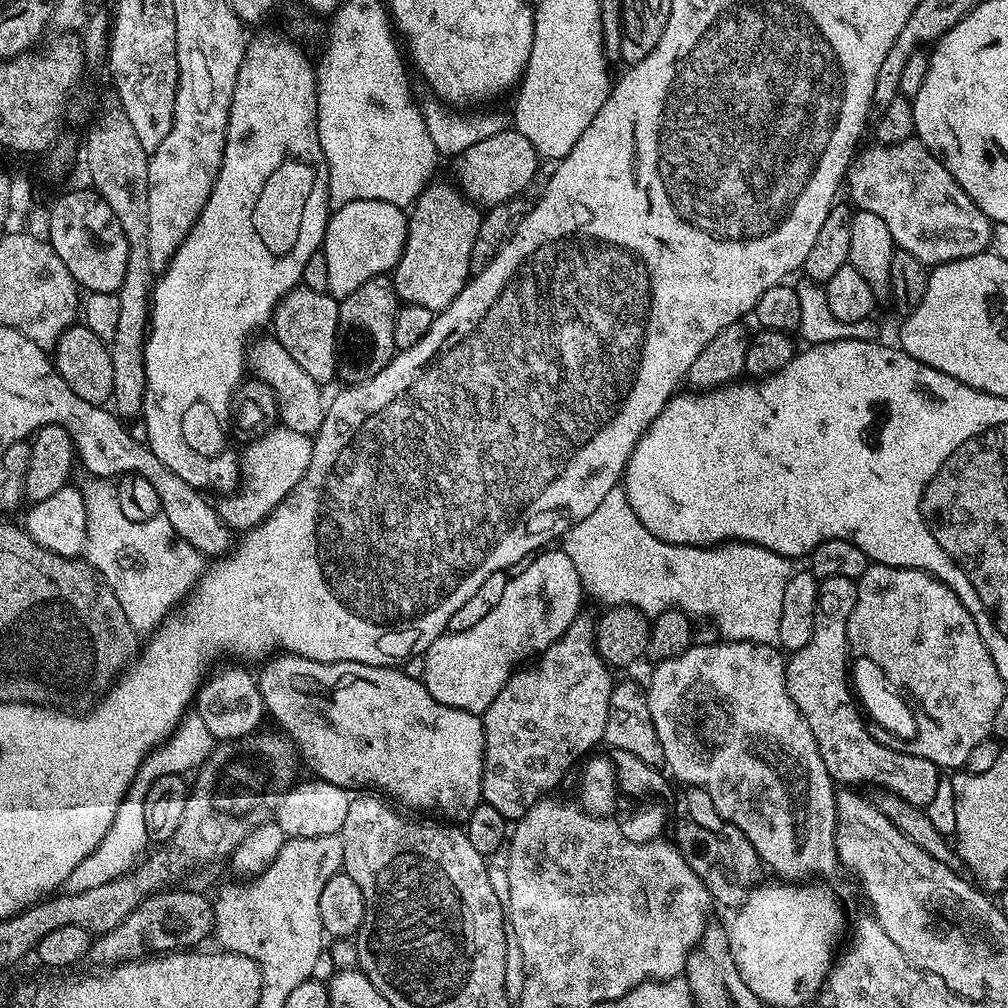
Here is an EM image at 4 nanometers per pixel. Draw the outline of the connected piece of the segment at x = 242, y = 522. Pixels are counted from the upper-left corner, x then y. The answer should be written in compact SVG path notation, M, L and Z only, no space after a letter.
M283 426L271 428L270 431L251 441L248 448L239 457L241 481L238 490L225 495L218 511L224 523L233 530L257 528L269 514L277 508L294 486L302 482L302 474L310 470L312 457L312 436L298 434L298 430L290 430Z

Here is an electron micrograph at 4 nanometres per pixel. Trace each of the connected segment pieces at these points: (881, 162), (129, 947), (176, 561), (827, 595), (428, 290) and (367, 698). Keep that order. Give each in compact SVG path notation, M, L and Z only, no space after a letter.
M913 138L897 144L873 143L864 153L853 159L846 173L846 192L859 211L878 214L890 229L892 240L901 252L914 254L925 266L945 264L958 258L970 258L989 251L992 243L993 223L972 199L958 186L958 182L940 163L940 159L926 145Z
M164 888L152 893L130 914L108 932L97 935L82 962L88 970L100 970L139 960L142 957L164 954L179 948L198 946L215 931L215 905L213 901L192 890Z
M89 477L86 480L80 488L87 512L85 559L110 586L132 628L138 634L151 633L163 624L171 612L178 608L196 587L206 567L205 557L174 530L174 526L170 525L170 520L163 514L148 519L146 522L132 522L123 513L116 487L111 481L101 477Z
M848 574L828 575L832 576L821 579L816 589L816 614L810 624L810 642L791 653L784 666L790 698L794 698L806 718L818 742L822 762L826 762L826 770L832 777L873 780L891 795L902 797L916 808L927 809L928 803L940 792L941 769L924 756L887 748L868 733L865 717L850 687L848 619L856 601L856 580Z
M429 183L407 213L408 233L404 249L391 273L397 301L440 312L463 290L470 279L470 250L478 238L481 209L455 183Z
M291 654L273 655L264 666L265 668L258 672L258 681L267 715L273 716L281 724L277 725L287 733L292 743L296 745L303 763L305 760L316 771L313 773L319 779L349 790L355 790L355 788L360 788L356 790L375 790L385 797L391 798L397 805L405 804L405 806L400 805L405 809L417 808L420 811L417 813L420 814L441 812L444 815L441 817L444 818L456 818L452 816L466 818L475 810L476 805L481 803L480 783L484 773L484 722L477 713L458 710L454 706L442 706L442 702L438 702L432 697L430 690L426 690L423 679L415 680L408 677L404 671L396 666L383 668L362 662L314 662L310 658Z

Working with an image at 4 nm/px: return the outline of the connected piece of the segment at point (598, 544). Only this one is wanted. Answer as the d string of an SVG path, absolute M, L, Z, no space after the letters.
M615 486L598 502L594 514L582 518L562 537L562 550L574 562L585 593L597 596L602 605L628 604L641 613L659 614L669 610L688 613L689 617L709 616L720 627L725 641L749 640L755 644L779 645L780 627L784 617L784 595L794 575L793 561L787 556L766 550L757 544L717 542L711 546L671 544L646 530L632 509L623 487Z

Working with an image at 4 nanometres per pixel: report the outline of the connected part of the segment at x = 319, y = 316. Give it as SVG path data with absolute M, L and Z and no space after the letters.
M297 286L285 294L270 321L270 332L274 339L282 346L286 346L286 354L290 354L290 358L294 358L294 362L298 362L298 366L302 366L302 370L306 370L306 374L310 374L310 378L314 378L321 386L327 385L327 380L337 379L336 331L339 313L340 305L336 297L329 296L327 292L315 292L309 288Z

